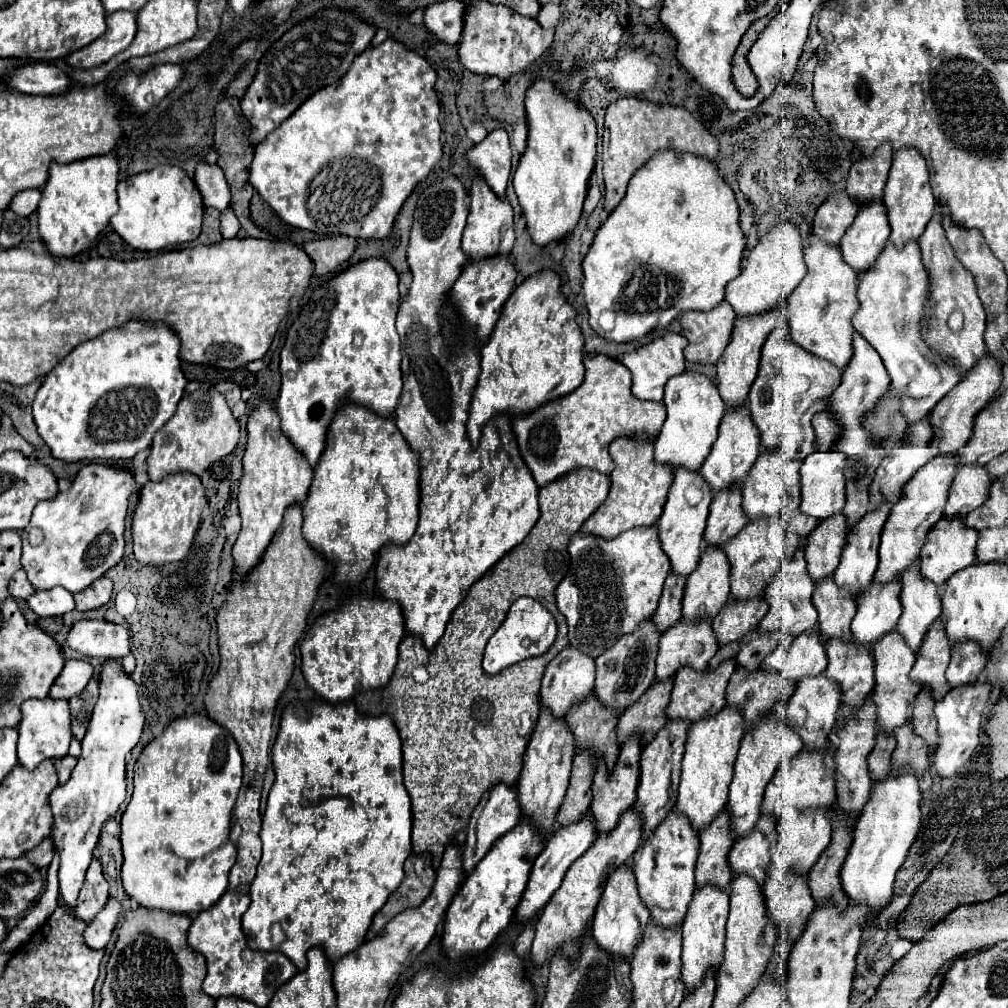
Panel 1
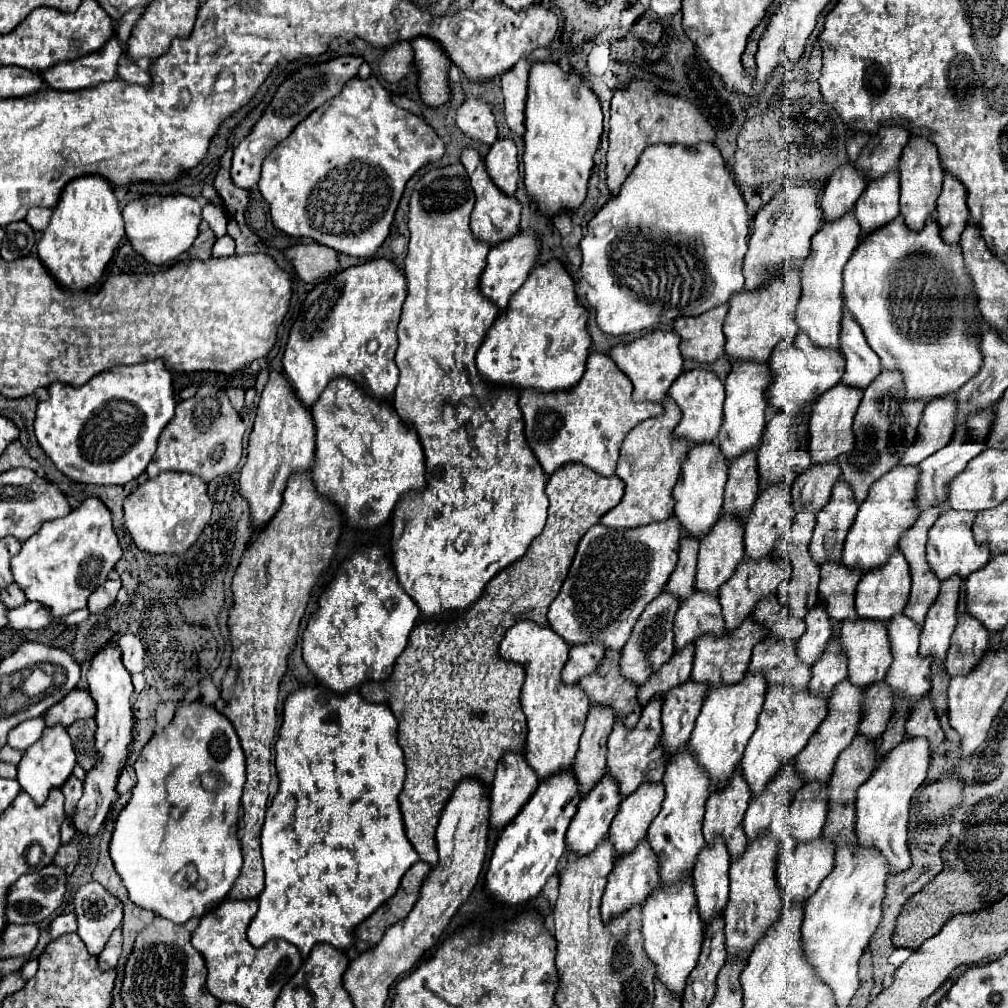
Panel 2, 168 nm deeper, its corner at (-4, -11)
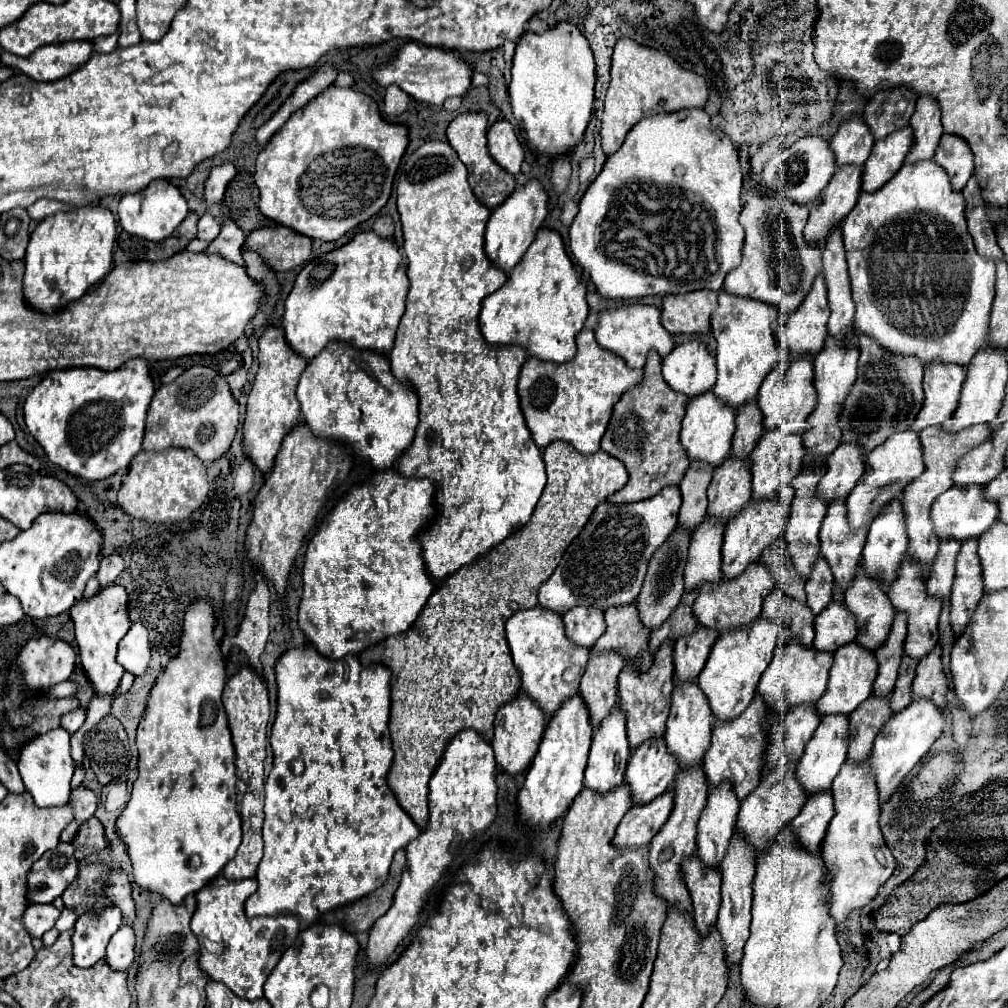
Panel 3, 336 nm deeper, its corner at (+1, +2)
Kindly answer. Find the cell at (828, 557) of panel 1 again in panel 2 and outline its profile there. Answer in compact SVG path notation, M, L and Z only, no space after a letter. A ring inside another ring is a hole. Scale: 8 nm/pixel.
M845 480L835 482L827 506L817 514L813 540L809 546L811 556L821 564L825 560L841 560L845 536L857 514L857 504L851 486Z

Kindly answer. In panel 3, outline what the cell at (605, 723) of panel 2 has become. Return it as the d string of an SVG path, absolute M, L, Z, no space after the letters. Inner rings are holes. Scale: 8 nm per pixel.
M590 653L586 673L580 683L582 701L590 709L590 723L598 727L618 701L618 673L624 659L618 653Z

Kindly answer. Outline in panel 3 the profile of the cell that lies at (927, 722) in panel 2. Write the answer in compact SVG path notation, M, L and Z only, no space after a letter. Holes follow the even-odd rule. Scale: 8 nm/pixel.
M936 645L916 669L916 677L912 681L912 701L914 699L936 699L936 693L942 693L942 709L946 707L944 693L948 691L948 681L940 663L940 645Z

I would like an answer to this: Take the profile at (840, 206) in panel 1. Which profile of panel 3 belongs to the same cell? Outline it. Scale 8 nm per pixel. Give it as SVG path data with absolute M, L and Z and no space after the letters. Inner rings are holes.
M854 117L838 129L838 133L830 141L830 149L836 159L836 167L846 165L864 165L874 145L872 133L862 125L860 117Z

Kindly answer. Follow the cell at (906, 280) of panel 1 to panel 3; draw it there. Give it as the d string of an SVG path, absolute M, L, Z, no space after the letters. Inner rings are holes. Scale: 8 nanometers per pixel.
M930 159L904 165L878 193L860 193L858 205L842 221L842 241L856 303L856 327L876 339L886 353L918 357L924 365L968 365L978 349L986 345L996 267L976 253L966 229L964 205L962 193L952 191L946 171Z

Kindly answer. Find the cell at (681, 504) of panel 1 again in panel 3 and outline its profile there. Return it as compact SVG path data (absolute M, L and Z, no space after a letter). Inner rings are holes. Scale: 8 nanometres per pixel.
M712 391L690 399L690 403L686 405L686 417L682 421L682 433L680 433L680 445L684 447L688 459L702 461L704 465L710 465L712 469L722 465L730 455L732 433L736 427L734 417L736 413L724 403L720 403Z

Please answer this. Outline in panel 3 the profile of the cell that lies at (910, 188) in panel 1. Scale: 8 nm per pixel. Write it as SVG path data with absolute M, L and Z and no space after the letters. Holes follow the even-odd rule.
M918 97L916 111L910 117L910 129L912 129L912 147L904 163L912 165L924 159L932 159L942 137L940 107L934 103L932 97Z

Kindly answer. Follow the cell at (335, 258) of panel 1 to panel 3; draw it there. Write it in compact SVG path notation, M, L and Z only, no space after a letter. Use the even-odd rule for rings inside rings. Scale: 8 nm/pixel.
M264 227L248 233L250 249L258 251L274 271L290 271L312 255L312 239L288 227Z

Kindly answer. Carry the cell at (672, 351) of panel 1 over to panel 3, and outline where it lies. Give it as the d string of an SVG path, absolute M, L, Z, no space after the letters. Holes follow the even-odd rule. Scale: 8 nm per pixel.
M628 305L612 311L604 311L598 317L598 327L594 331L600 347L616 353L630 365L630 369L644 369L650 351L656 351L662 359L674 349L672 335L662 327L660 311L652 305Z

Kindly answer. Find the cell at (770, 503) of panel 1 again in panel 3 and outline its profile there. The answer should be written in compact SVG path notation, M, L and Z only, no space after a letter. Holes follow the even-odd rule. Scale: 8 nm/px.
M810 357L790 361L790 367L780 381L778 375L768 375L758 391L758 407L762 411L764 429L782 429L784 433L804 435L808 429L806 419L816 405L816 389L812 381L814 381L814 367Z

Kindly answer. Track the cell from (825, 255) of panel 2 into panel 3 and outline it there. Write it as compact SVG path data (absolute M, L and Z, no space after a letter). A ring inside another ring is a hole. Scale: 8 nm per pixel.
M844 167L834 173L828 187L810 205L810 217L804 229L804 239L816 249L824 249L830 233L838 229L844 217L858 203L862 185L860 167Z

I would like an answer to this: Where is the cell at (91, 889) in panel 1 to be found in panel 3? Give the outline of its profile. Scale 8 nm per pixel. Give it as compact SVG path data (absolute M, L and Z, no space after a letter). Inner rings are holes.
M114 907L102 909L102 913L82 913L74 925L74 963L80 967L92 967L104 959L110 937L122 923L122 913Z

